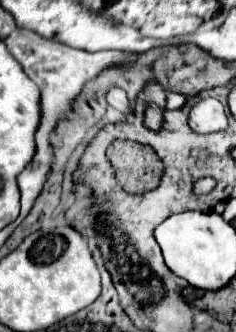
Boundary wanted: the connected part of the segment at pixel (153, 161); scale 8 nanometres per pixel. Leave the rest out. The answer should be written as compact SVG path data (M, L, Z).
M114 140L106 154L124 190L146 192L160 184L164 164L150 146L132 140Z

